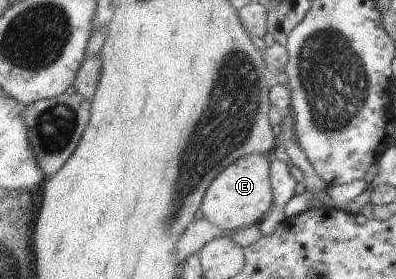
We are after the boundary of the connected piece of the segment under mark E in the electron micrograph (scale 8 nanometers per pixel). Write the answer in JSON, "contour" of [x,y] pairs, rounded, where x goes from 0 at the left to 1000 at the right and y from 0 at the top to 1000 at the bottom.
{"contour":[[[641,552],[604,570],[533,656],[513,713],[513,771],[571,828],[654,803],[694,735],[684,627],[684,581],[672,556]]]}

